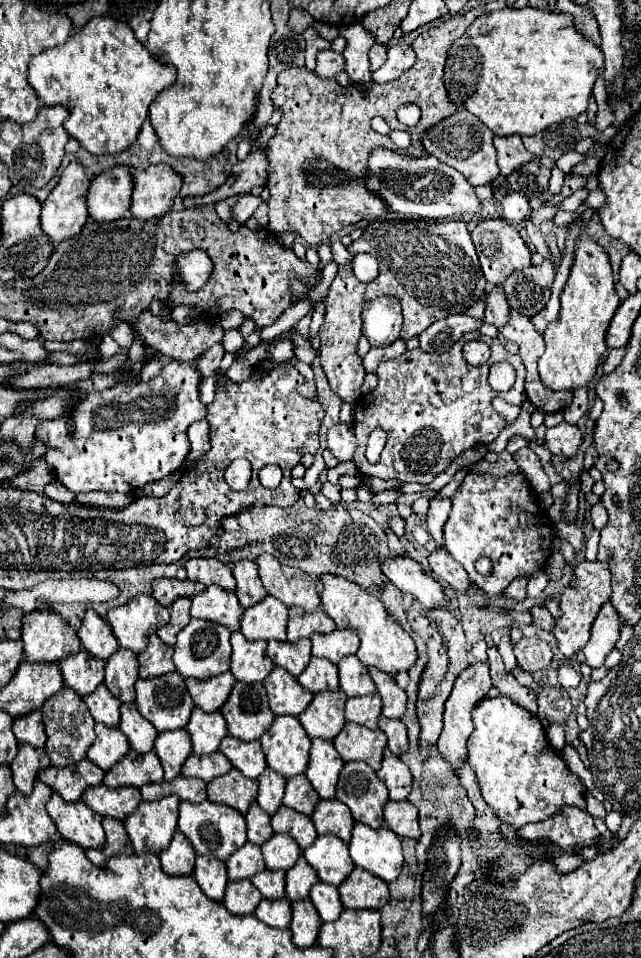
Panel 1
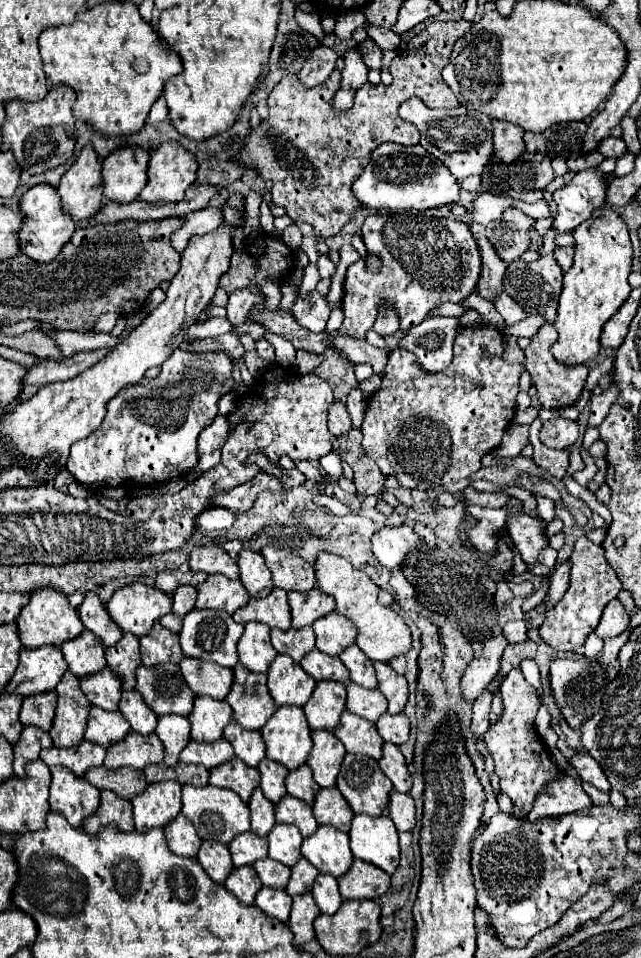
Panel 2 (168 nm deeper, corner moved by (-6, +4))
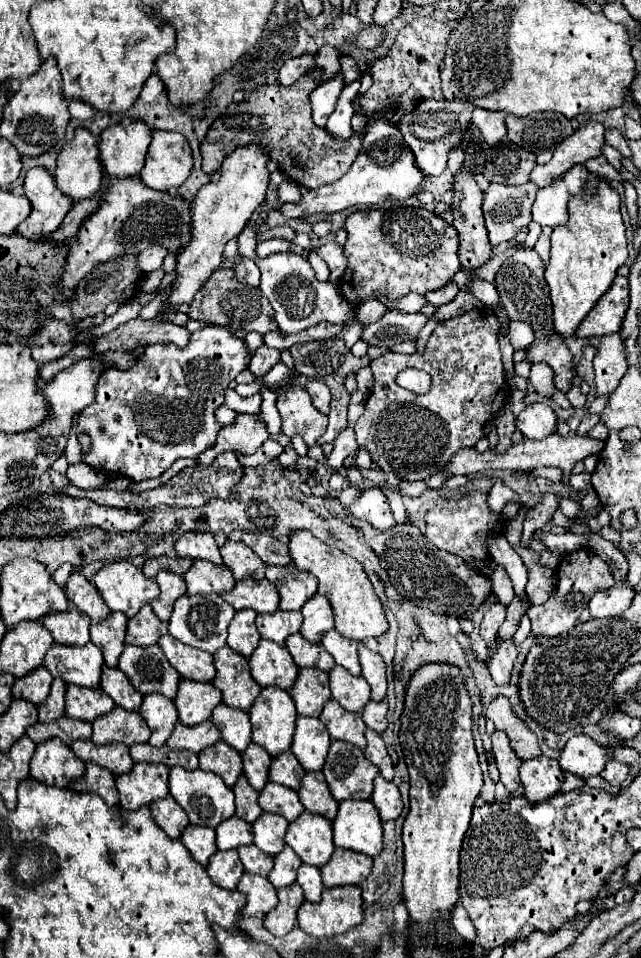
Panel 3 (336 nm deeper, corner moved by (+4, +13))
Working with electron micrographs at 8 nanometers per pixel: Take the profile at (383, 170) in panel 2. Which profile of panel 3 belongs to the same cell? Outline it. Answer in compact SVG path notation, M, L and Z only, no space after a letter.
M385 118L371 120L367 126L369 128L363 138L363 148L349 172L325 188L301 188L301 202L283 204L281 212L285 214L285 218L301 218L303 214L315 212L339 212L347 210L349 206L375 206L385 200L407 200L419 194L427 176L421 172L421 168L417 168L413 152L405 144L399 128Z

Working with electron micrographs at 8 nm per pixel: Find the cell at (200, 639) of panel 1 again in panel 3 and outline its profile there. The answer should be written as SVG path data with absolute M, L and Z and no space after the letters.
M185 594L175 602L175 608L173 608L173 614L169 620L169 634L183 644L189 644L199 650L215 654L221 646L225 646L227 626L233 620L233 616L235 616L233 606L229 606L219 594L205 594L205 596L201 596L201 594L187 596Z

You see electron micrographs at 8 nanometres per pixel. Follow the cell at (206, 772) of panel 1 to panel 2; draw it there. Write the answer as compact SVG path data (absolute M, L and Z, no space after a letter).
M219 739L215 743L197 743L197 741L189 741L187 747L179 753L179 759L183 763L201 763L207 769L213 769L217 765L221 765L223 761L229 761L233 757L233 747L227 739Z

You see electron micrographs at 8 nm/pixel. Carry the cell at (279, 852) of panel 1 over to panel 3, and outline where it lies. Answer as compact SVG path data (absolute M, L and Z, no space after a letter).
M263 812L257 822L253 822L253 836L255 836L255 846L271 856L281 852L285 848L285 832L287 832L289 822L283 816Z

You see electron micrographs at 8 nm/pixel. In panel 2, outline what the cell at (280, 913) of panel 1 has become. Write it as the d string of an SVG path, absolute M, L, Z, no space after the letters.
M261 887L255 899L255 905L261 907L267 915L279 919L279 921L287 921L289 913L291 913L291 897L283 891L283 889L271 889L271 887Z

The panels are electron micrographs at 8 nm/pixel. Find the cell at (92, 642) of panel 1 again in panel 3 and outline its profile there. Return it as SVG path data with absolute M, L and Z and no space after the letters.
M73 572L71 578L67 580L65 594L69 602L77 606L81 612L85 612L93 622L101 622L111 614L107 604L99 596L97 588L89 580L85 580L85 576L79 572Z

